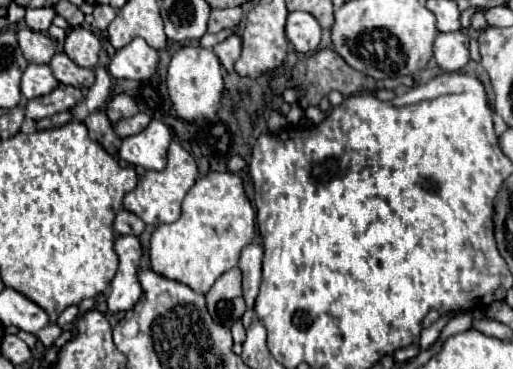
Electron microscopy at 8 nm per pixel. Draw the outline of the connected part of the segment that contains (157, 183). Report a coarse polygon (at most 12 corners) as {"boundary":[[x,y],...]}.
{"boundary":[[171,141],[167,167],[145,171],[123,205],[157,227],[173,223],[197,179],[195,159]]}

